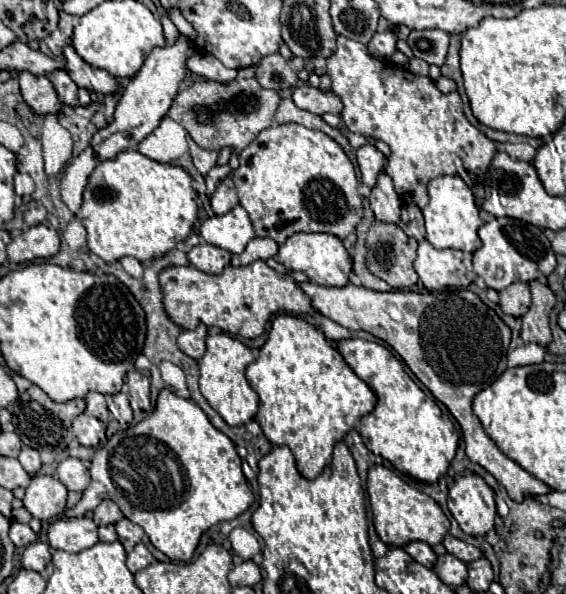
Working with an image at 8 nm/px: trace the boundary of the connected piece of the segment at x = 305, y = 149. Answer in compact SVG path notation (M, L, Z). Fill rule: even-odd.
M276 124L260 132L238 158L240 168L232 172L232 180L236 184L240 206L248 212L256 236L284 244L296 232L328 232L344 240L360 222L362 198L358 194L356 168L340 144L324 132L308 130L300 124Z

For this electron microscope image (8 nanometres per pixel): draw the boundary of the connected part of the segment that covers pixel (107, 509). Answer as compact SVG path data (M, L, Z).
M104 500L96 510L94 510L94 522L100 524L116 524L120 518L124 518L122 510L118 508L116 502L112 500Z

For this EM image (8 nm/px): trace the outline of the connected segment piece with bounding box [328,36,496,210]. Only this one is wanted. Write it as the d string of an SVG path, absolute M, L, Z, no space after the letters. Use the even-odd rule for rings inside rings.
M338 36L336 50L328 58L328 74L332 78L332 90L344 102L342 120L346 128L366 138L384 140L390 146L392 154L390 154L390 164L386 166L386 174L392 178L400 198L406 204L412 202L422 210L428 204L428 182L432 178L460 176L470 188L482 182L482 178L486 176L488 164L492 162L492 156L496 154L496 144L466 120L458 92L442 94L428 76L416 76L410 72L410 78L408 78L406 72L390 66L388 62L372 58L364 48L366 46L360 42Z

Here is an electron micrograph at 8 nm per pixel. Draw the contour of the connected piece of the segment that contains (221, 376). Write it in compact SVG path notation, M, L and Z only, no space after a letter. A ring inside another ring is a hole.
M216 334L206 338L206 354L198 362L200 366L200 392L208 404L224 418L228 426L242 426L254 418L258 412L258 394L250 388L244 372L254 360L250 348L242 342L230 338L228 334Z

